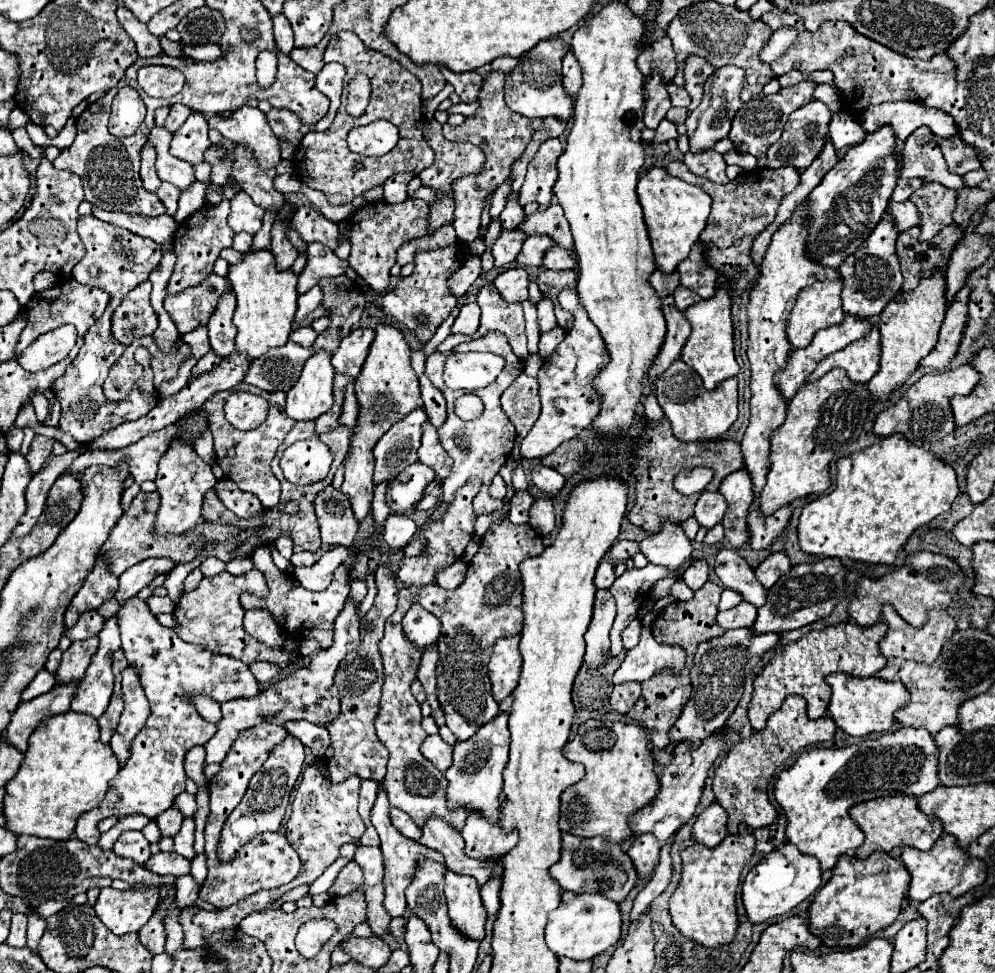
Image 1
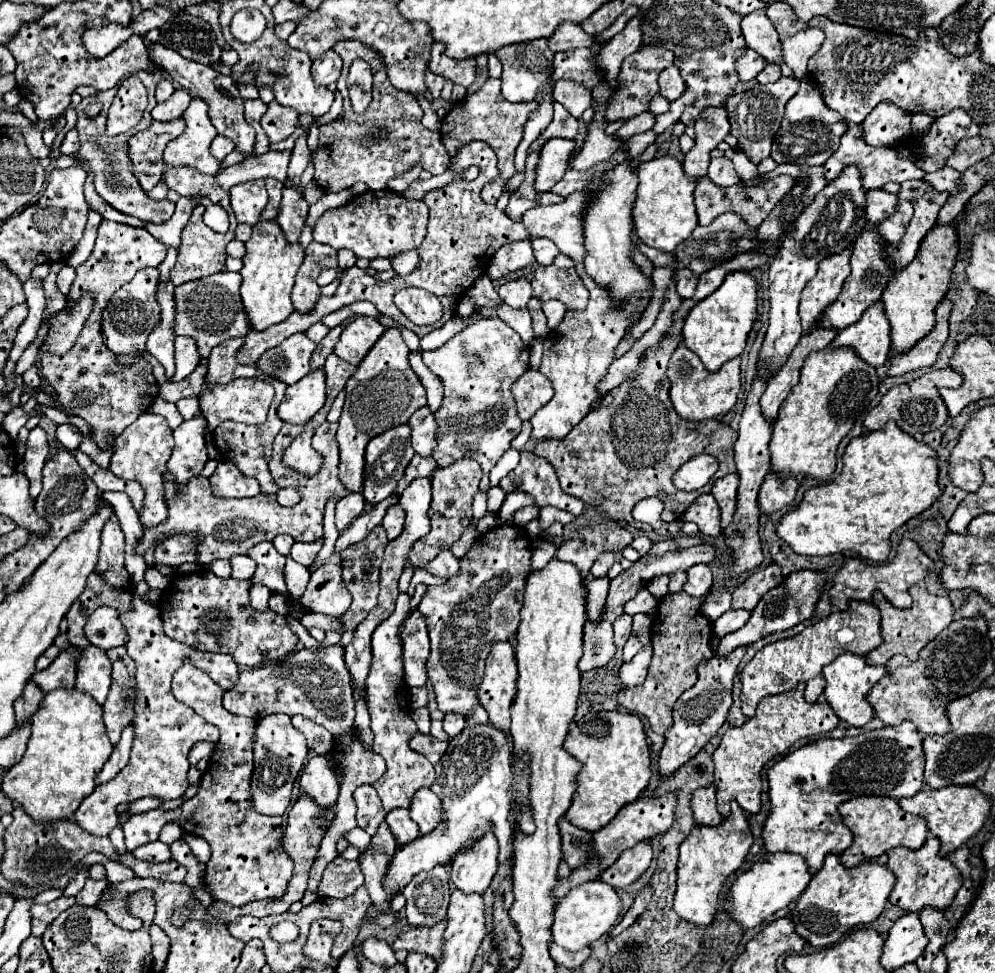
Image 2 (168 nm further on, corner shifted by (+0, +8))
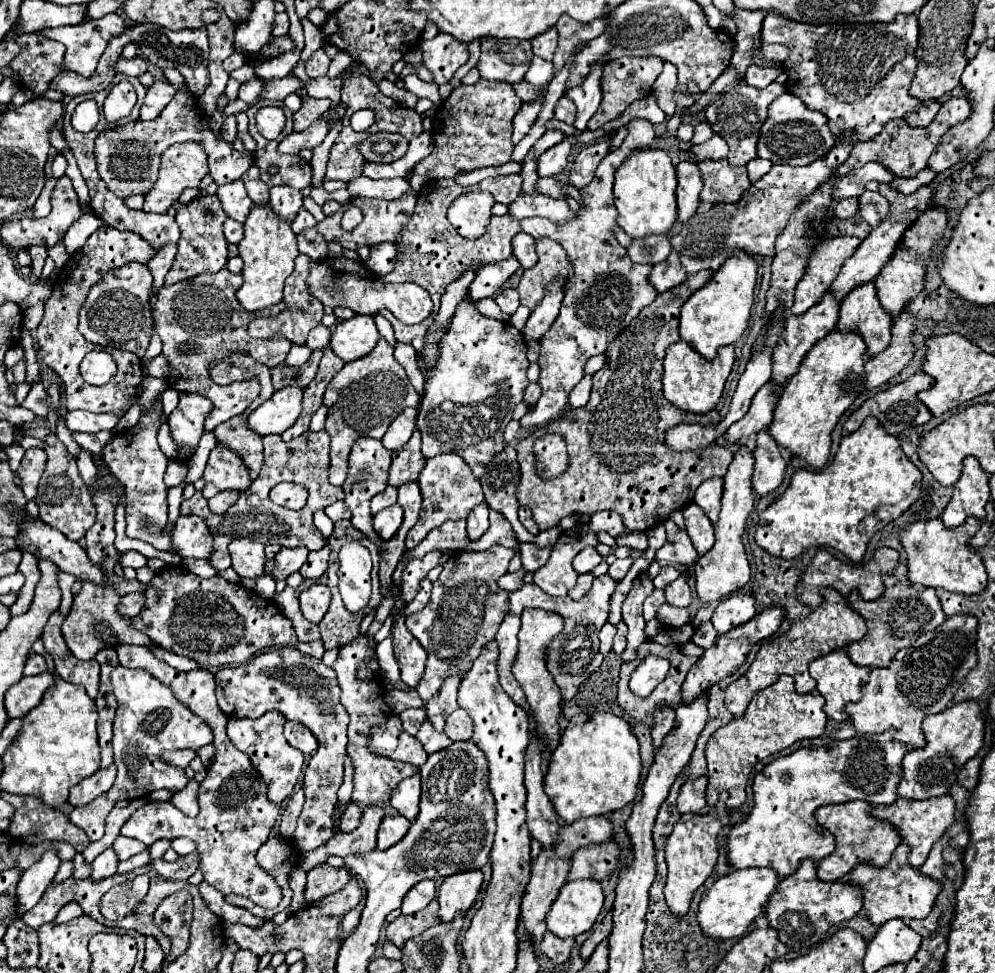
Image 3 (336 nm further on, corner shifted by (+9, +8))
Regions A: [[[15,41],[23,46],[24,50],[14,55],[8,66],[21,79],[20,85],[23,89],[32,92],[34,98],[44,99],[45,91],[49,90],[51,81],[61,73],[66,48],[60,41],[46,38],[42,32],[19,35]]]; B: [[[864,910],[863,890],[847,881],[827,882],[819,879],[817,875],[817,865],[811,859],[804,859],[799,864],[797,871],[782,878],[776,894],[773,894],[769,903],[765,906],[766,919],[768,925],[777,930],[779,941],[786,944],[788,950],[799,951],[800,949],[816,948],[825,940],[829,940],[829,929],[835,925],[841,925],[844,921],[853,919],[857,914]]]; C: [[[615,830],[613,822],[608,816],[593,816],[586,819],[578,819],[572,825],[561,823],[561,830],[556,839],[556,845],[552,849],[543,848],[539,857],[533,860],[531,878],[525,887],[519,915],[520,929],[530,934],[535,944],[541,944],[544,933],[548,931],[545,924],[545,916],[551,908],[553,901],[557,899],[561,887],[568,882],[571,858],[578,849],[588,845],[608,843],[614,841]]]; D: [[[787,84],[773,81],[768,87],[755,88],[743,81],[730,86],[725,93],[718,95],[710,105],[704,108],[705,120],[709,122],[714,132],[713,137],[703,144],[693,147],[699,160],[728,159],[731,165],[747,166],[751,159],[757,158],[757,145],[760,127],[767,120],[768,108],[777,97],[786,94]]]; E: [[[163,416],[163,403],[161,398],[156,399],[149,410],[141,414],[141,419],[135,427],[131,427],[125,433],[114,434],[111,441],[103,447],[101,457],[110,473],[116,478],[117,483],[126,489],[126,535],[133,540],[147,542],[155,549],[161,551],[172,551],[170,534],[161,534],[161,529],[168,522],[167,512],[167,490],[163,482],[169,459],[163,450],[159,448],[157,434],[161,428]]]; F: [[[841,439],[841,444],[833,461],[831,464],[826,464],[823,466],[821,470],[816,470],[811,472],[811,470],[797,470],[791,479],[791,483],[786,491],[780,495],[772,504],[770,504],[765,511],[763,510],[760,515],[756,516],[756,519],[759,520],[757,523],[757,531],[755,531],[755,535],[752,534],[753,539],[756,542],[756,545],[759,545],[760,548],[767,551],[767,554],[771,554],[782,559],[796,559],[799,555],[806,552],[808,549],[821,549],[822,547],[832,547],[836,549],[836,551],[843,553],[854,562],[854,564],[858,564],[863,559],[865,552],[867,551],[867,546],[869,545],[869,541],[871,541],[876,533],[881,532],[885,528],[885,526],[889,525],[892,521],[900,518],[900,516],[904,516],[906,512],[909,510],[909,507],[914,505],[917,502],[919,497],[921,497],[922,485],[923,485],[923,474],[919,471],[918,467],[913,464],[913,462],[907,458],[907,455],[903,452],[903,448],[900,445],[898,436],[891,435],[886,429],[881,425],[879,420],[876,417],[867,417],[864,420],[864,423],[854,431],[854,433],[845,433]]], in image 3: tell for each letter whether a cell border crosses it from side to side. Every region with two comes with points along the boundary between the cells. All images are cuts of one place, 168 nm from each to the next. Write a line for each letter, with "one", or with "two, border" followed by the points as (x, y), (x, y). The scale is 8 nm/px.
A: one
B: one
C: one
D: two, border (714, 134), (716, 133), (726, 143), (726, 157)
E: one
F: one

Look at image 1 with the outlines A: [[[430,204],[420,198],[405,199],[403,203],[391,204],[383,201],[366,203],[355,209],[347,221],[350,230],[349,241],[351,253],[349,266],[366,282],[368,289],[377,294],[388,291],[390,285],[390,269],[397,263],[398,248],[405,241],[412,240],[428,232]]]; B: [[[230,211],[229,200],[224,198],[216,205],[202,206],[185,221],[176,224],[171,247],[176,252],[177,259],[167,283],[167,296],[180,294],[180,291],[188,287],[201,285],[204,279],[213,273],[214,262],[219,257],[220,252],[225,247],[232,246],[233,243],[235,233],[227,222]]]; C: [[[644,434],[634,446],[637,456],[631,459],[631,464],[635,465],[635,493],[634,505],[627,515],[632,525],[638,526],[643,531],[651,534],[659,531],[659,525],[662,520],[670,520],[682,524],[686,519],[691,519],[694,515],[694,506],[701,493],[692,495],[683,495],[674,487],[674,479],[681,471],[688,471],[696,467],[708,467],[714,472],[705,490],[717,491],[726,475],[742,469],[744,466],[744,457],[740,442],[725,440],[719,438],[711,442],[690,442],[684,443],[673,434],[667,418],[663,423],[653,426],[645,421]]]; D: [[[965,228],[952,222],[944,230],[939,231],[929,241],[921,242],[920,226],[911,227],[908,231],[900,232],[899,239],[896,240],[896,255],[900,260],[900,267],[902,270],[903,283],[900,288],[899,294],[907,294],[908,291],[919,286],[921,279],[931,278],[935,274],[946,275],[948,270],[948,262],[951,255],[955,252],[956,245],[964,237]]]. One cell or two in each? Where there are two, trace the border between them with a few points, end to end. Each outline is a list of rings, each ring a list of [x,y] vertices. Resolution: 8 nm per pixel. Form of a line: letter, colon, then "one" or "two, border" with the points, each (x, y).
A: one
B: one
C: one
D: one

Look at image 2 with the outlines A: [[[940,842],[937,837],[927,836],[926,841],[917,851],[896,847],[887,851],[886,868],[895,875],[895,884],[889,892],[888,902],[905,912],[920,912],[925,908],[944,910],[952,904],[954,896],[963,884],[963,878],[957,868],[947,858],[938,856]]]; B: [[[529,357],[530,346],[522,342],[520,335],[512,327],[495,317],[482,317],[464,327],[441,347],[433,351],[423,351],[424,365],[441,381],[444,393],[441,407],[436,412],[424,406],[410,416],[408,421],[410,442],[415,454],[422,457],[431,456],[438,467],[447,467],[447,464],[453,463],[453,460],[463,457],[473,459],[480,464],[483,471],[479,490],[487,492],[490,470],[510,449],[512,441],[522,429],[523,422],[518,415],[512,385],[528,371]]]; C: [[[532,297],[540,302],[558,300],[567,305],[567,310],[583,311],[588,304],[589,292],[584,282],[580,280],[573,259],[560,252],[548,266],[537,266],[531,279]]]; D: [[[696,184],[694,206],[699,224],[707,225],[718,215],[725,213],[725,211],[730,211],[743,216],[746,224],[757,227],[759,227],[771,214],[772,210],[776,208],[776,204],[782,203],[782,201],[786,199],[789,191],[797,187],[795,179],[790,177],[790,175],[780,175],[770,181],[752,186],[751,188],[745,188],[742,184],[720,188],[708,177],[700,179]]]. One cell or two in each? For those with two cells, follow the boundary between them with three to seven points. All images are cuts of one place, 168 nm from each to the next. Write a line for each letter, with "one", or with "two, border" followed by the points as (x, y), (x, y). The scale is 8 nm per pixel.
A: one
B: two, border (433, 412), (436, 424), (436, 443), (431, 450), (431, 455)
C: one
D: one

